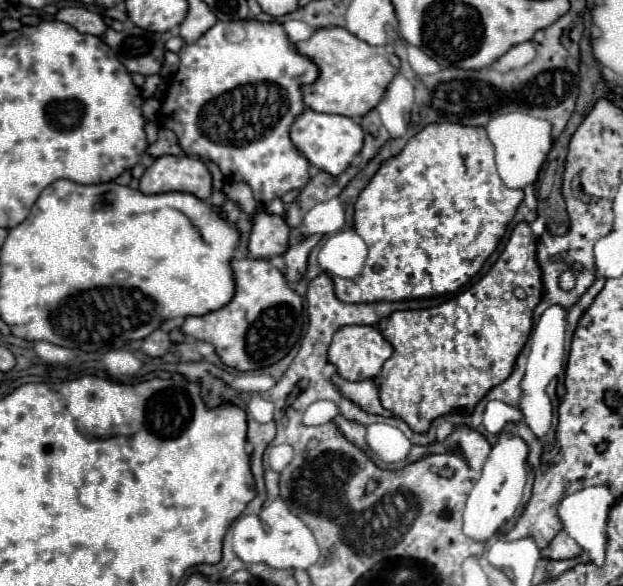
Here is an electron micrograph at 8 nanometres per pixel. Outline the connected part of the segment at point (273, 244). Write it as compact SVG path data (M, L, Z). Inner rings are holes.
M259 207L251 217L249 253L253 257L271 259L273 255L283 255L289 247L289 225L283 217L271 215L265 207Z

